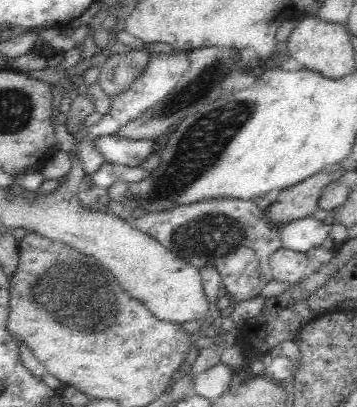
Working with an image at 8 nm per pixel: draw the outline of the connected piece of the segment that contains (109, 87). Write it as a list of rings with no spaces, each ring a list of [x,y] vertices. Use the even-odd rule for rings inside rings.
[[[131,49],[130,52],[121,54],[121,56],[119,54],[109,56],[105,59],[104,63],[107,64],[105,68],[117,72],[117,74],[113,74],[113,78],[117,78],[117,80],[98,80],[98,83],[107,95],[115,96],[119,92],[125,92],[133,84],[133,80],[145,70],[149,56],[151,53],[147,53],[143,49]],[[115,64],[121,64],[121,70],[115,70],[117,68]]]

